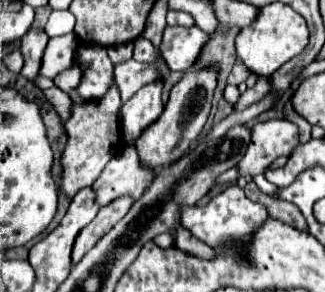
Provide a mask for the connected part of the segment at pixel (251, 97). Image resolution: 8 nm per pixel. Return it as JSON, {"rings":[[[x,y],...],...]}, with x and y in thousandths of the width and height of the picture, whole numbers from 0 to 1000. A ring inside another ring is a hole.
{"rings":[[[794,264],[794,284],[788,284],[775,305],[763,305],[763,312],[732,339],[732,353],[720,360],[720,373],[726,373],[726,380],[751,380],[751,373],[763,373],[769,360],[794,353],[794,346],[825,318],[825,305],[831,305],[831,271]]]}

